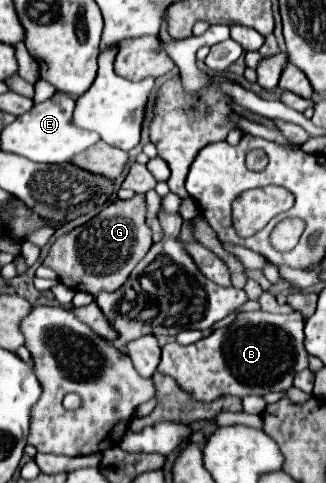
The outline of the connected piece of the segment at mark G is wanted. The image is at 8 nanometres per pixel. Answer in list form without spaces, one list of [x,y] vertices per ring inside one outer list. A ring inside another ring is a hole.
[[[135,194],[131,200],[113,202],[87,224],[59,236],[43,264],[53,268],[59,274],[59,280],[71,290],[83,290],[91,296],[97,296],[103,290],[115,292],[153,244],[151,228],[145,224],[145,212],[147,202],[143,194]]]

